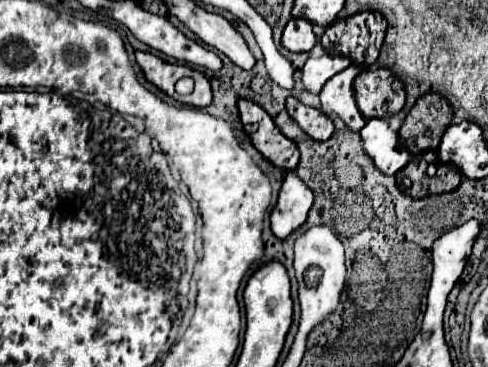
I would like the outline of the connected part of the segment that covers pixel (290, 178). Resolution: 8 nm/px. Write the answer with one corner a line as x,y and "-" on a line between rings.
295,172
285,174
277,206
271,212
271,230
279,240
289,238
307,222
313,206
313,192
297,178

